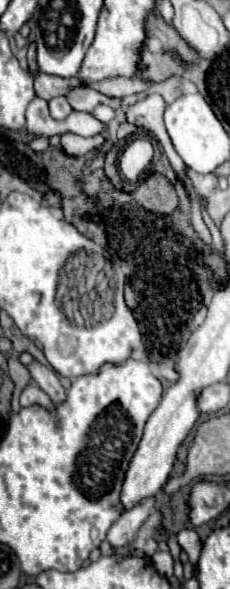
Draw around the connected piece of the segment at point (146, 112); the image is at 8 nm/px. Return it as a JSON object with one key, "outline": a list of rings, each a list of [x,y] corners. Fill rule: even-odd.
{"outline":[[[150,94],[146,96],[144,100],[138,100],[136,104],[128,106],[124,110],[126,114],[126,120],[138,128],[144,128],[148,130],[150,134],[154,134],[154,138],[160,142],[160,146],[164,148],[164,154],[168,156],[172,168],[176,170],[178,178],[184,178],[186,176],[186,166],[184,162],[180,160],[180,156],[176,154],[168,134],[166,134],[166,128],[164,128],[164,122],[162,122],[162,114],[164,114],[164,100],[160,94]]]}

